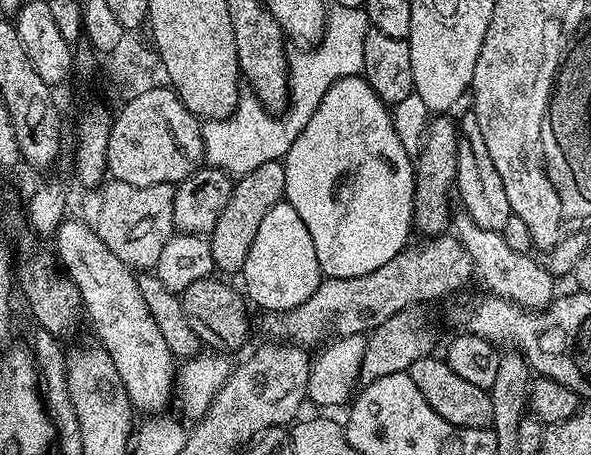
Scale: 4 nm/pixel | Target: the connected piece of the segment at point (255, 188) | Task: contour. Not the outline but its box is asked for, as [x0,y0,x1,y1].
[208,161,285,275]

